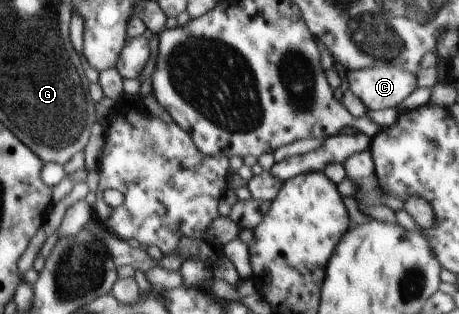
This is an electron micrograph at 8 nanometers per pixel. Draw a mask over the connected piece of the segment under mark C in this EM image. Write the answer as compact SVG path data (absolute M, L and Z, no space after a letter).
M380 65L346 73L352 93L368 110L397 108L417 89L416 73L391 65Z

